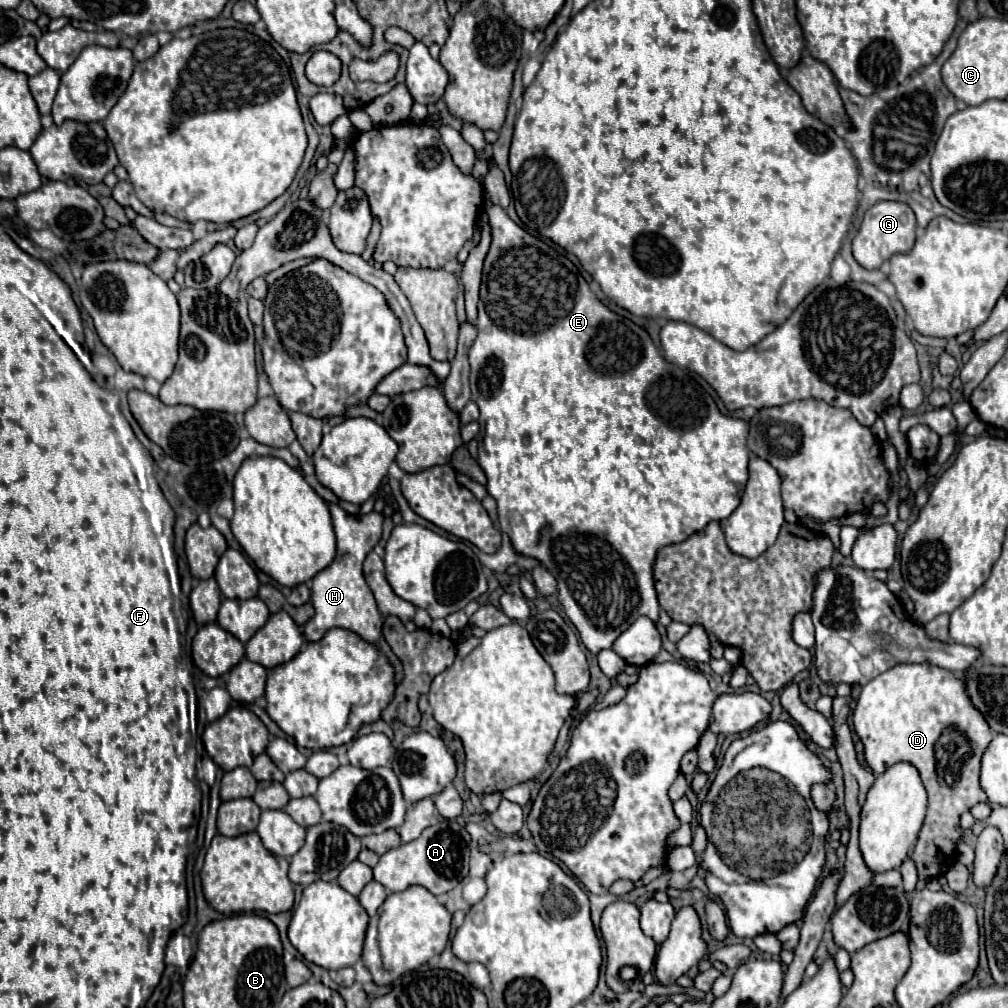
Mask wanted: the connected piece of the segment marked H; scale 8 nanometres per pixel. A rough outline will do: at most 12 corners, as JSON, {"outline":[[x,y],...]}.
{"outline":[[330,504],[334,562],[314,576],[304,638],[346,628],[378,646],[382,614],[362,564],[382,514]]}

